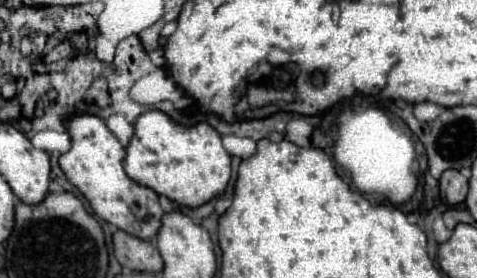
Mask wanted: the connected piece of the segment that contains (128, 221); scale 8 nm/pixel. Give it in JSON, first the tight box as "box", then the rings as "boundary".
{"box":[59,114,163,238],"boundary":[[[73,114],[63,122],[63,126],[71,136],[71,148],[59,156],[59,166],[65,172],[67,180],[89,200],[93,212],[105,222],[111,222],[113,226],[137,238],[155,238],[157,230],[161,228],[163,214],[159,198],[151,188],[141,186],[127,176],[123,168],[125,148],[109,132],[105,122],[93,114]]]}

